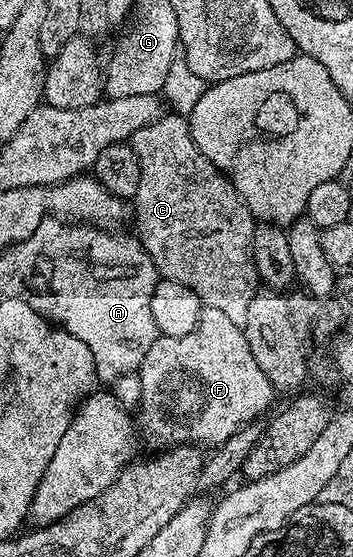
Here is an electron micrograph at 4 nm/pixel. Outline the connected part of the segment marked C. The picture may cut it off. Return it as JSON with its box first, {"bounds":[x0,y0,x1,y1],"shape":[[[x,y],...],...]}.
{"bounds":[128,115,260,326],"shape":[[[164,115],[159,121],[148,123],[148,127],[140,127],[140,131],[136,131],[130,136],[128,143],[136,151],[136,159],[140,159],[140,187],[132,198],[132,221],[138,224],[137,240],[141,241],[142,250],[147,253],[152,259],[154,266],[158,268],[159,278],[166,278],[183,284],[184,287],[190,288],[199,297],[201,304],[205,308],[224,311],[224,315],[228,315],[228,319],[232,319],[232,323],[245,326],[248,319],[248,307],[251,305],[255,295],[260,292],[260,282],[258,280],[258,272],[254,266],[254,260],[252,259],[252,243],[250,242],[251,237],[254,236],[256,218],[248,211],[244,199],[240,199],[234,184],[203,155],[200,147],[196,147],[196,143],[190,134],[190,122],[185,116]]]}

